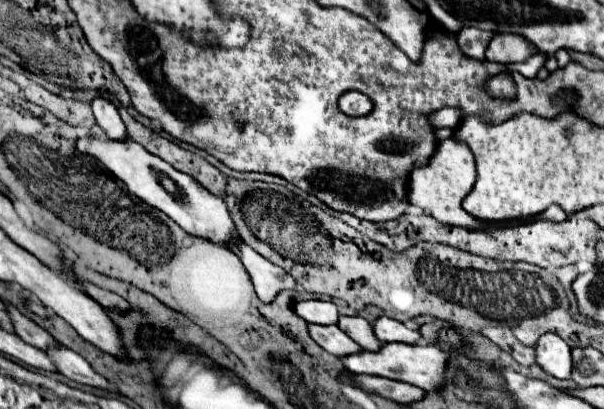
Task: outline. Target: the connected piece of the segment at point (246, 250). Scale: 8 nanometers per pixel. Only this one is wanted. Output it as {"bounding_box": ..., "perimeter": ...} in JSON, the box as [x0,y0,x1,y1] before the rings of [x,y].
{"bounding_box":[227,241,297,303],"perimeter":[[[241,241],[241,243],[227,245],[227,247],[231,251],[235,251],[235,255],[245,265],[245,269],[251,275],[251,281],[255,285],[255,293],[263,303],[271,303],[283,289],[295,289],[297,287],[295,279],[287,271],[269,263],[265,257],[261,257],[251,247],[247,247],[247,243]]]}

